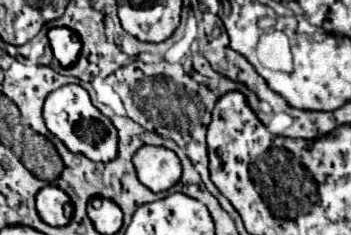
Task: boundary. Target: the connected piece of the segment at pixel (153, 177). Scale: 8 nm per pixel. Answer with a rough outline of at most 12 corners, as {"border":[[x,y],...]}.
{"border":[[162,146],[134,154],[140,182],[152,192],[182,176],[178,156]]}

